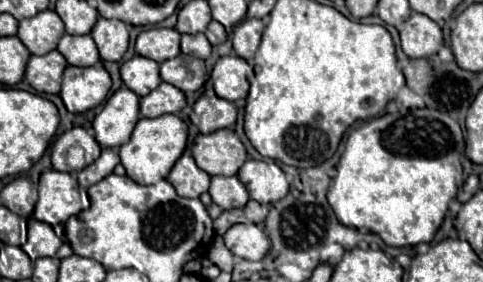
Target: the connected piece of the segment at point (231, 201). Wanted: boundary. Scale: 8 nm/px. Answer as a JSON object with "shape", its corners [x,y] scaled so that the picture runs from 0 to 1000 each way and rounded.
{"shape":[[[441,624],[433,688],[458,745],[503,738],[516,716],[516,688],[491,624]]]}

